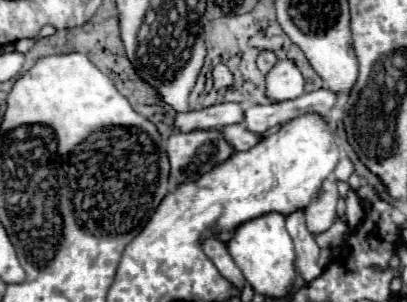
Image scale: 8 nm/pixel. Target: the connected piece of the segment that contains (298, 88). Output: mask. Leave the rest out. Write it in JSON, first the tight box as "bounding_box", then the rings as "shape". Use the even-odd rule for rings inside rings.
{"bounding_box":[266,60,304,102],"shape":[[[280,60],[266,74],[266,96],[276,102],[292,100],[304,94],[304,76],[294,60]]]}

